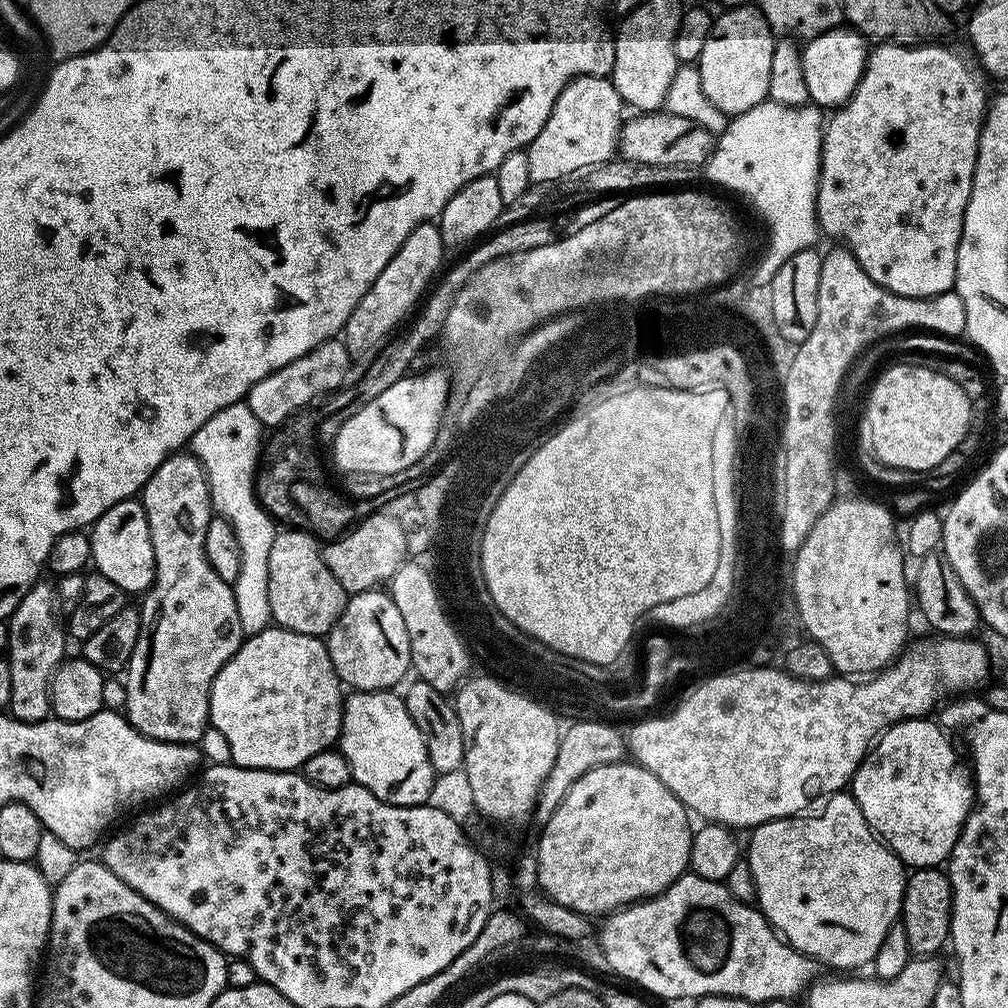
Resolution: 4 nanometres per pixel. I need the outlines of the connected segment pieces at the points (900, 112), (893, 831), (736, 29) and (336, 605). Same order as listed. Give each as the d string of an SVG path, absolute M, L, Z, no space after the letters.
M944 42L877 43L869 51L868 64L864 67L864 73L854 94L845 104L841 104L827 117L824 135L820 137L820 181L816 195L816 221L820 223L821 233L825 237L833 236L836 239L833 241L842 241L843 247L852 253L853 258L862 266L862 270L866 274L870 274L870 278L874 278L874 282L878 282L878 286L889 288L899 296L917 298L941 296L943 292L953 291L956 286L958 246L964 229L966 206L970 202L972 193L980 131L984 125L984 115L987 114L990 103L990 92L984 89L985 77L975 67L973 68L954 49L947 48Z
M928 718L903 720L881 732L853 774L850 785L850 795L858 802L872 831L912 870L935 868L947 861L974 799L974 776L969 765L960 761L955 746L948 741L949 733L939 723L930 721Z
M759 7L729 8L721 13L712 21L712 33L702 46L698 67L706 98L731 118L768 99L770 61L777 37Z
M299 530L277 531L274 546L270 546L269 600L272 620L279 627L298 634L327 637L348 603L348 597L338 578L330 574L317 537Z

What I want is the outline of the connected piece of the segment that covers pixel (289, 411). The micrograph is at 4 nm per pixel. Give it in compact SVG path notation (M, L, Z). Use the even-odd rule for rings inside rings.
M333 338L325 344L319 344L302 358L282 366L276 372L271 372L248 391L246 402L254 418L258 418L258 422L265 429L279 429L301 410L307 409L325 394L337 391L347 381L344 379L348 376L348 359L350 359L350 353L343 339Z

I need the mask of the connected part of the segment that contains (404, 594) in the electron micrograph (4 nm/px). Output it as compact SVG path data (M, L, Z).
M406 562L392 575L390 595L402 614L402 622L406 622L406 634L410 634L412 668L416 672L415 675L430 682L434 690L452 694L469 675L470 649L446 611L446 604L437 581L431 571L423 563L420 564Z

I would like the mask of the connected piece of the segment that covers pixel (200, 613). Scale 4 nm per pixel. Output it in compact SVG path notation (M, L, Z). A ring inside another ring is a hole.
M188 450L168 456L144 483L142 503L150 526L150 542L154 546L156 580L143 593L144 605L140 604L138 608L141 630L126 667L128 681L124 684L123 711L134 730L146 734L146 738L154 738L158 742L196 744L203 738L204 731L210 728L208 711L214 678L240 649L246 635L239 625L233 585L222 582L206 558L206 530L214 519L214 513L208 479L198 458Z

